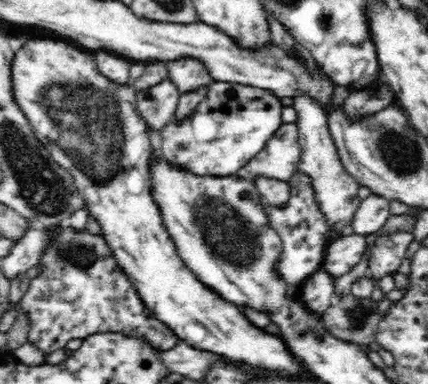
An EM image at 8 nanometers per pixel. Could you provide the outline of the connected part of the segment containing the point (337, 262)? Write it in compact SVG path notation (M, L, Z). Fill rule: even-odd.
M353 233L351 236L333 238L328 244L328 253L322 261L322 267L334 278L350 272L362 260L368 248L366 237L366 235Z

